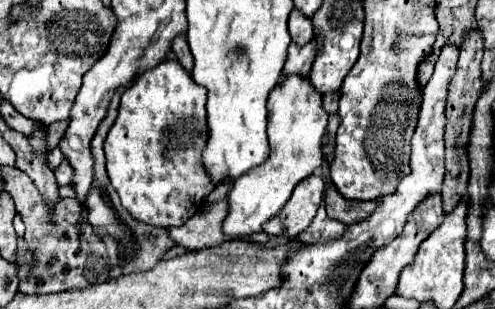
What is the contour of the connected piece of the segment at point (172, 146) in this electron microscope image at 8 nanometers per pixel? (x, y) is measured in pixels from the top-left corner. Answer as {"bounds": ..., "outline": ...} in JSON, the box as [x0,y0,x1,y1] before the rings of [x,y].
{"bounds":[104,60,214,228],"outline":[[[178,60],[160,62],[160,66],[140,74],[140,78],[124,90],[118,118],[104,140],[104,154],[110,184],[118,192],[122,206],[140,222],[162,228],[180,226],[200,210],[198,206],[202,206],[206,196],[214,190],[214,182],[200,160],[208,140],[206,98],[208,90],[192,82],[192,76]]]}

